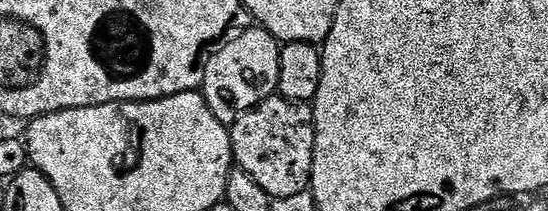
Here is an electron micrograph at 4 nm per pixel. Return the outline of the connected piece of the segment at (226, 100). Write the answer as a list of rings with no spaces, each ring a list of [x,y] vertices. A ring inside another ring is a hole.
[[[254,25],[243,33],[243,37],[231,41],[231,45],[211,57],[203,94],[211,113],[215,113],[221,123],[231,125],[239,121],[243,113],[278,94],[281,48],[282,44],[270,31]]]

